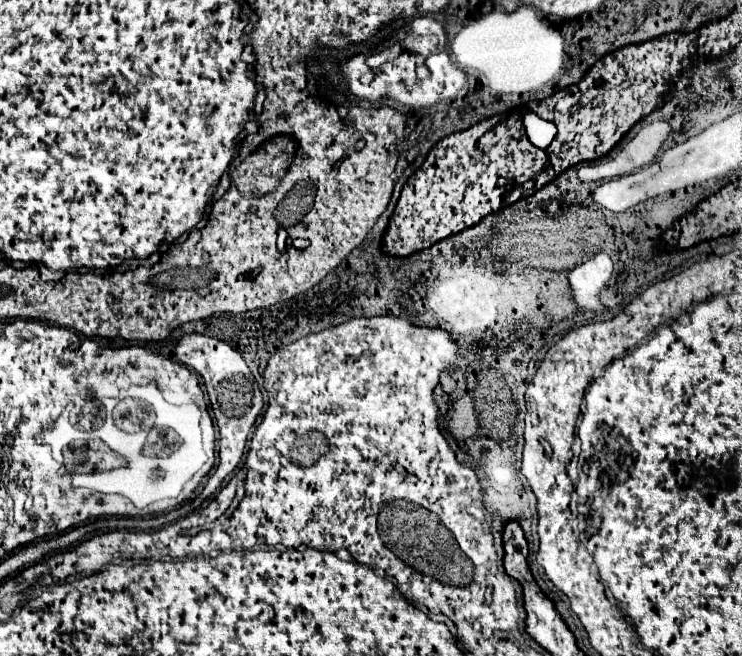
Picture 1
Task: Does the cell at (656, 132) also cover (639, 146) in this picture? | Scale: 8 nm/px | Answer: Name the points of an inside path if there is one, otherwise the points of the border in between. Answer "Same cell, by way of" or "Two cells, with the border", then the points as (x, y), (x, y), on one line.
Same cell, by way of (647, 141)

